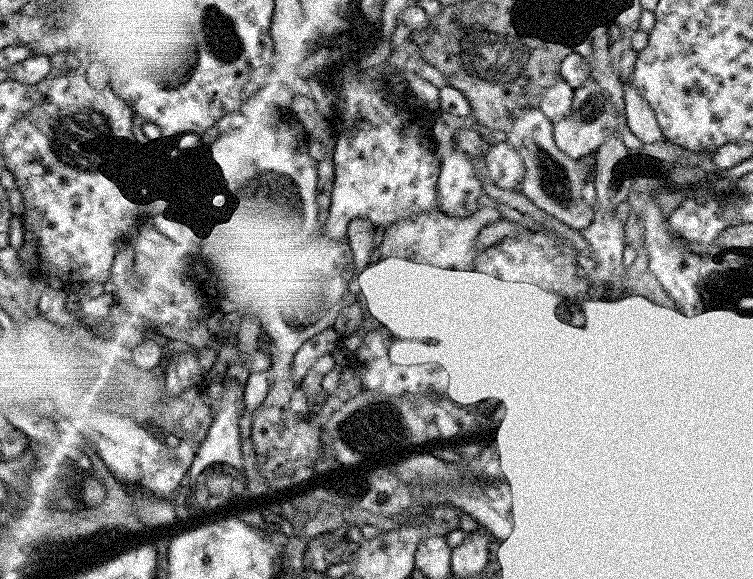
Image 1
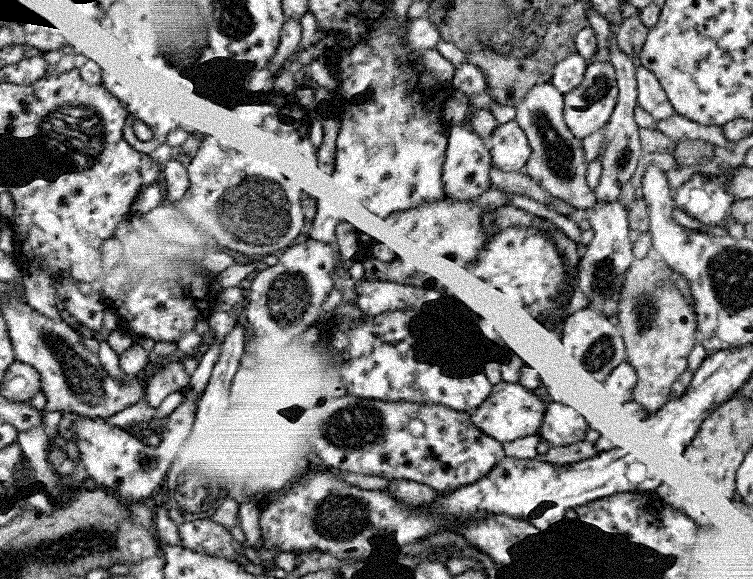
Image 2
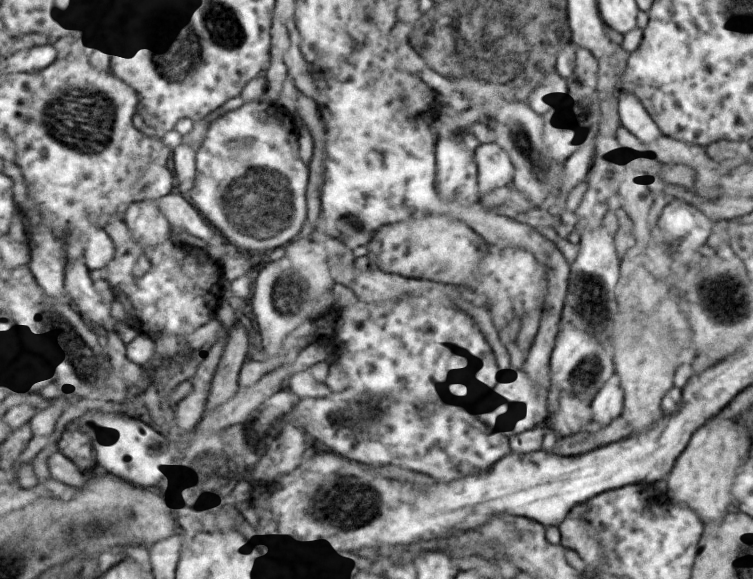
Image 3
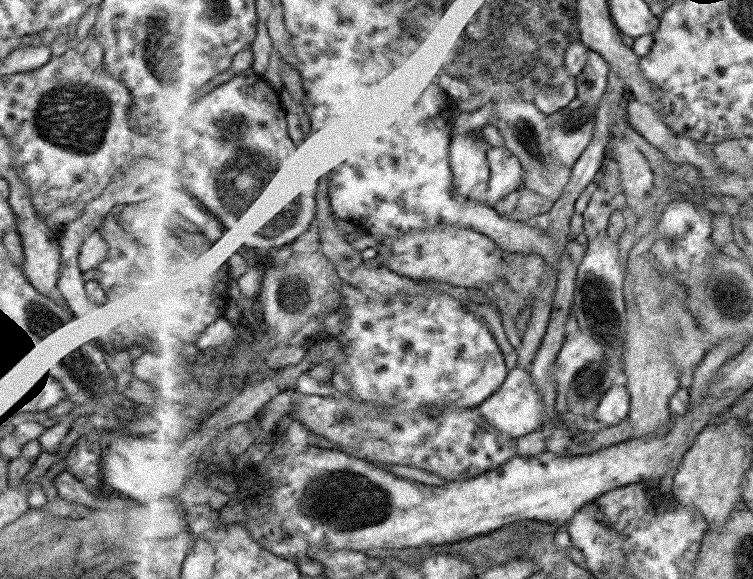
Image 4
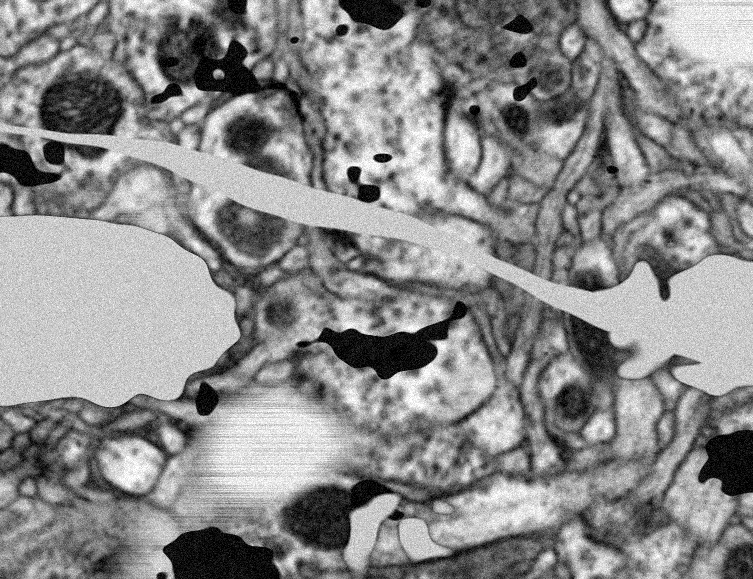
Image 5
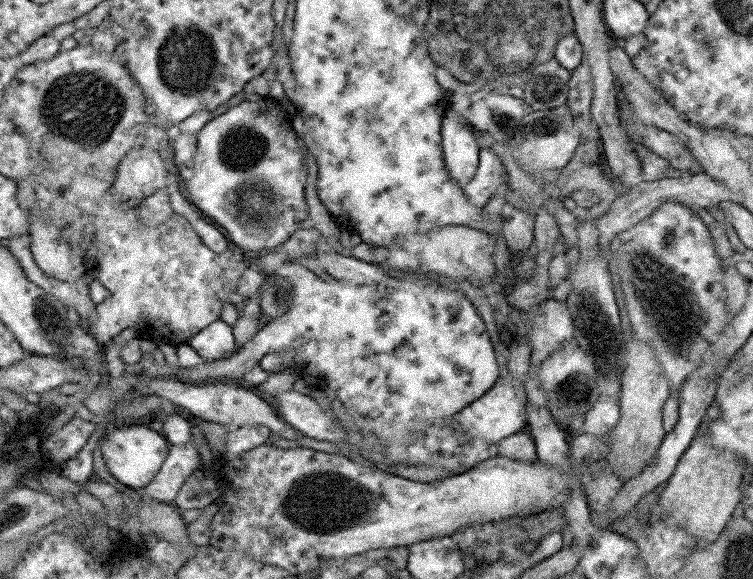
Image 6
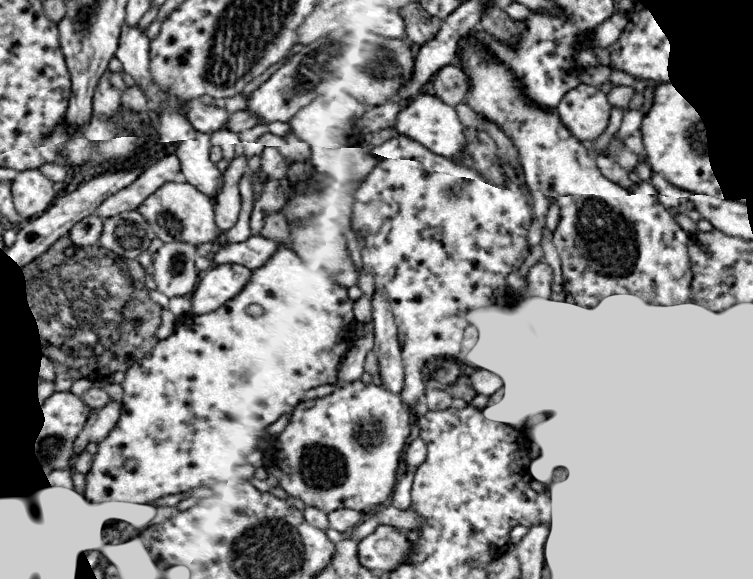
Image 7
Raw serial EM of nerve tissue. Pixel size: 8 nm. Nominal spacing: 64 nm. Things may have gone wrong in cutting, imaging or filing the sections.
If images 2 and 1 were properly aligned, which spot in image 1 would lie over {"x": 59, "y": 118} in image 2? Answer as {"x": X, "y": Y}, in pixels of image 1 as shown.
{"x": 67, "y": 115}

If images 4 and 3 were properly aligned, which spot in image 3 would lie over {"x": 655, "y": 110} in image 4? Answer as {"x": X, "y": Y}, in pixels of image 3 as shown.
{"x": 646, "y": 108}

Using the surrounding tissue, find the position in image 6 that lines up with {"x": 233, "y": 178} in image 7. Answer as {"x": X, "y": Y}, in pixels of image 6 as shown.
{"x": 551, "y": 205}

